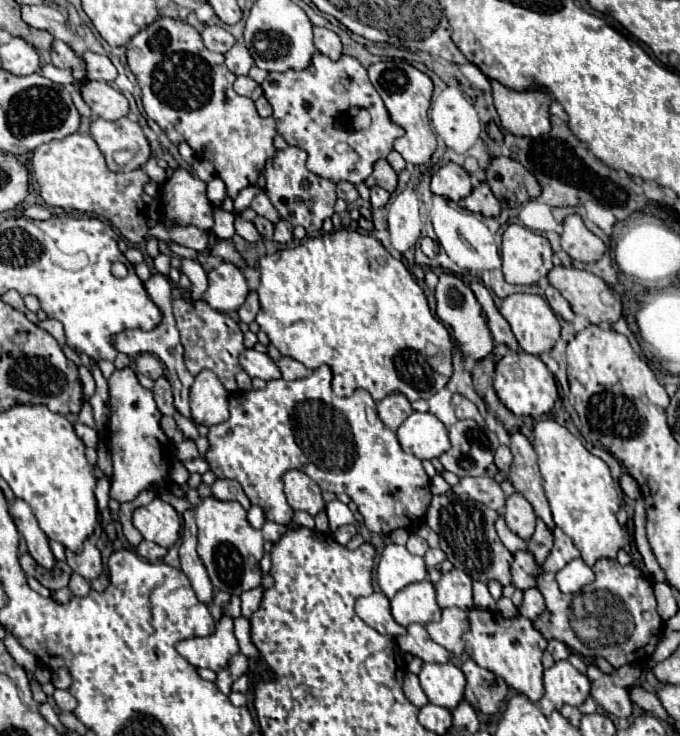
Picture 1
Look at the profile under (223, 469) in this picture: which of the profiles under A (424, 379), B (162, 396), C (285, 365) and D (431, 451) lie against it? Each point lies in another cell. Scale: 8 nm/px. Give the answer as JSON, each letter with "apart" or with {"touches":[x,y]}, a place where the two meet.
{"A":{"touches":[343,395]},"B":"apart","C":{"touches":[297,378]},"D":{"touches":[404,450]}}

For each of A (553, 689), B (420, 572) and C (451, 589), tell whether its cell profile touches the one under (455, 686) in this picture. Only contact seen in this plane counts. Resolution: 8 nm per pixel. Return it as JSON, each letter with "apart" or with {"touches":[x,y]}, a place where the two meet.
{"A":"apart","B":"apart","C":"apart"}

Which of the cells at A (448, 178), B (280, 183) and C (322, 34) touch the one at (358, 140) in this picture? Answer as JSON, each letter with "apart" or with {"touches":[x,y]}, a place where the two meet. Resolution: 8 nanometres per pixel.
{"A":"apart","B":{"touches":[308,168]},"C":{"touches":[329,56]}}

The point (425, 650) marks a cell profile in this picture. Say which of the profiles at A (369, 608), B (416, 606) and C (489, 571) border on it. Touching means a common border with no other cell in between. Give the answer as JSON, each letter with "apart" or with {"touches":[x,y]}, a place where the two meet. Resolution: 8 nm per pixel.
{"A":{"touches":[401,635]},"B":{"touches":[417,624]},"C":"apart"}

